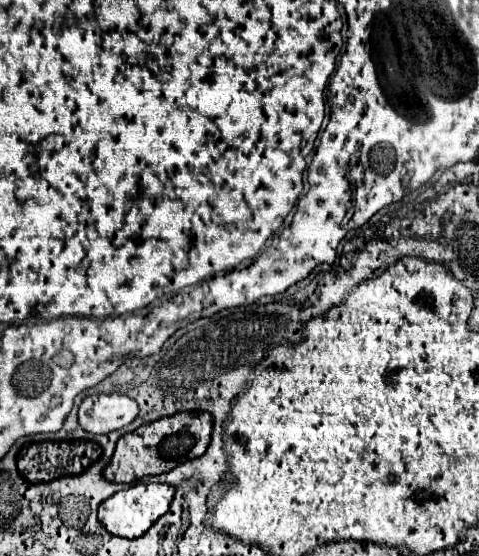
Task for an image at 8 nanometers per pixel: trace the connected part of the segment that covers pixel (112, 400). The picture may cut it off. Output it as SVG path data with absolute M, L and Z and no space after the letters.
M125 394L87 396L79 406L79 426L91 434L107 434L127 426L139 408Z

